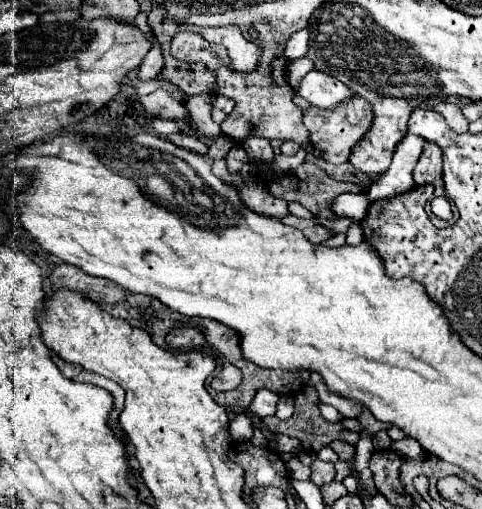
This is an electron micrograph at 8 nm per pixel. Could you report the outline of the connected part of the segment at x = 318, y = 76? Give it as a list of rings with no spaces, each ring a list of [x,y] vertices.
[[[311,70],[309,74],[305,74],[299,82],[297,94],[319,108],[331,108],[337,102],[353,96],[353,92],[343,82],[321,70]]]

